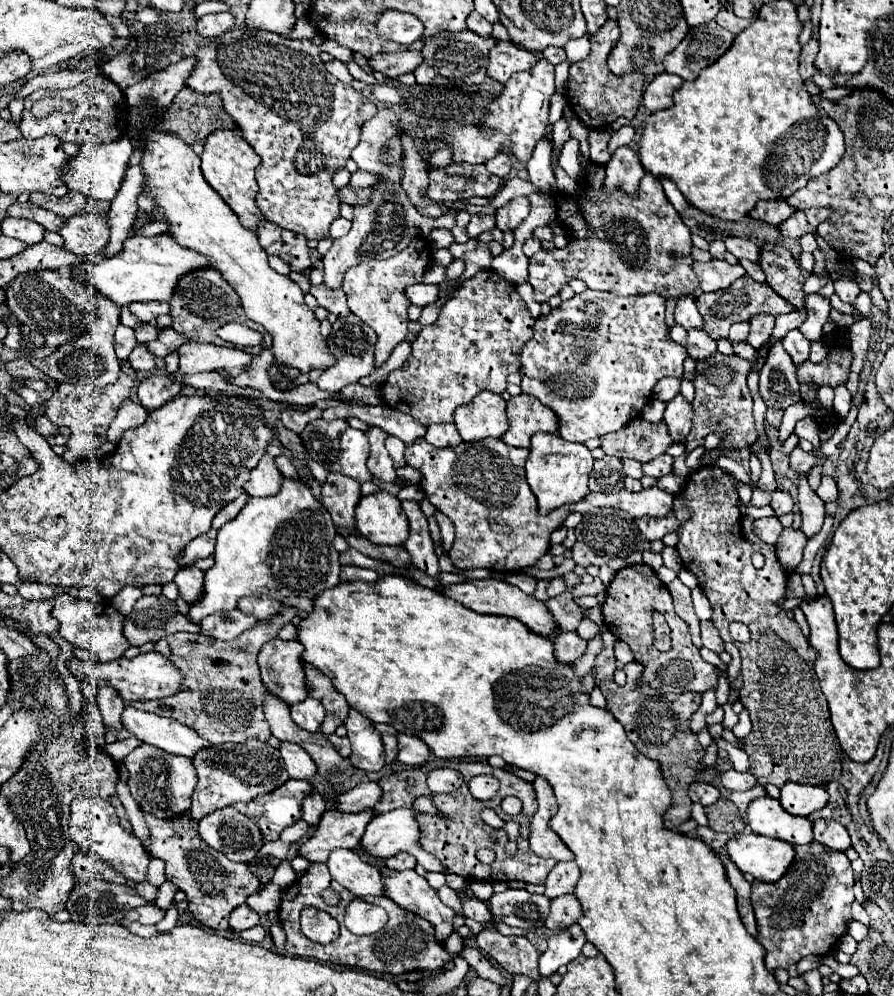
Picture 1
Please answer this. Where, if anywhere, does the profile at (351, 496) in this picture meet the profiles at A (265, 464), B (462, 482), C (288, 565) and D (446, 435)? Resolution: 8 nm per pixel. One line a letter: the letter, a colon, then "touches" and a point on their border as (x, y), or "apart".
A: apart
B: apart
C: touches (328, 514)
D: apart

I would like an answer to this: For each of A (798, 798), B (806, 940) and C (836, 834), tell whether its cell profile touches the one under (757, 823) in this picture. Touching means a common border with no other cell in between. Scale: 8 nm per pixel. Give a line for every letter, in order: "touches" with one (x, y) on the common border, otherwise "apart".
A: touches (790, 812)
B: touches (804, 843)
C: touches (812, 831)

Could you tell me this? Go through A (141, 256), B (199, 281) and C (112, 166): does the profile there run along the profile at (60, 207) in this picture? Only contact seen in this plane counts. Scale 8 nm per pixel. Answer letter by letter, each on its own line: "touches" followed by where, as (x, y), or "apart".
A: apart
B: apart
C: touches (78, 191)

